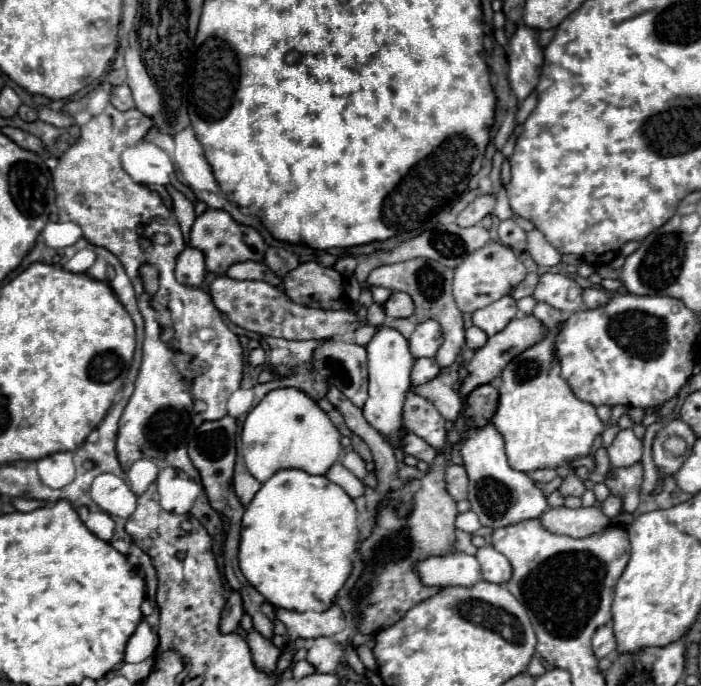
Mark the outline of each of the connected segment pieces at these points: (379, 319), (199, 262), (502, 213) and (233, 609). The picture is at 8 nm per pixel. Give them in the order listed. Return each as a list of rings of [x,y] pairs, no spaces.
[[[370,305],[368,307],[368,317],[366,317],[366,321],[370,323],[370,325],[374,325],[374,327],[380,327],[382,323],[384,323],[384,319],[386,319],[386,315],[384,315],[384,309],[380,307],[380,305]]]
[[[186,247],[176,259],[176,279],[184,285],[198,287],[206,275],[204,257],[194,247]]]
[[[504,189],[498,193],[498,203],[494,207],[494,215],[498,219],[510,219],[512,217],[512,209],[508,205],[508,197],[506,197],[506,191]]]
[[[232,591],[228,597],[226,607],[222,611],[222,619],[220,619],[220,629],[222,633],[232,633],[236,631],[240,619],[242,619],[244,611],[242,611],[242,599],[238,591]]]

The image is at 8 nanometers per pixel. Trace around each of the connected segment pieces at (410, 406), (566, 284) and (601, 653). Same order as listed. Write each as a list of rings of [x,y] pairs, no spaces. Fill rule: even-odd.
[[[412,391],[406,393],[402,421],[408,431],[416,433],[426,443],[446,443],[446,429],[444,429],[442,415],[432,405],[432,401]]]
[[[544,273],[534,289],[534,299],[544,301],[560,311],[578,311],[582,305],[582,287],[560,273]]]
[[[612,623],[602,625],[594,633],[592,649],[594,649],[594,657],[598,657],[598,659],[604,659],[604,657],[608,657],[610,653],[616,651],[616,637],[614,637],[614,631],[612,631]]]

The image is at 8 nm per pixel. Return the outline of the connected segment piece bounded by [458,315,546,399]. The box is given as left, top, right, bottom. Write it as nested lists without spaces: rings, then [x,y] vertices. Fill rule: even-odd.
[[[524,315],[524,317],[514,317],[502,331],[498,331],[496,335],[492,335],[486,345],[482,349],[476,351],[474,359],[466,365],[470,377],[464,381],[464,385],[458,389],[458,393],[462,395],[462,399],[472,391],[476,389],[478,385],[484,385],[484,383],[490,383],[494,377],[498,377],[502,373],[502,369],[514,359],[518,357],[520,353],[524,353],[526,349],[530,349],[532,345],[536,345],[538,341],[542,341],[542,337],[546,335],[546,325],[542,325],[540,319],[536,319],[534,315]]]

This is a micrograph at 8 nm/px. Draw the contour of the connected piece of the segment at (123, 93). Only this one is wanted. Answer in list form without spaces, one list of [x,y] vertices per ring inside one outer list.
[[[118,85],[112,89],[112,97],[110,97],[110,103],[118,109],[118,111],[128,111],[134,107],[134,101],[132,101],[132,93],[130,93],[130,87],[128,85]]]

